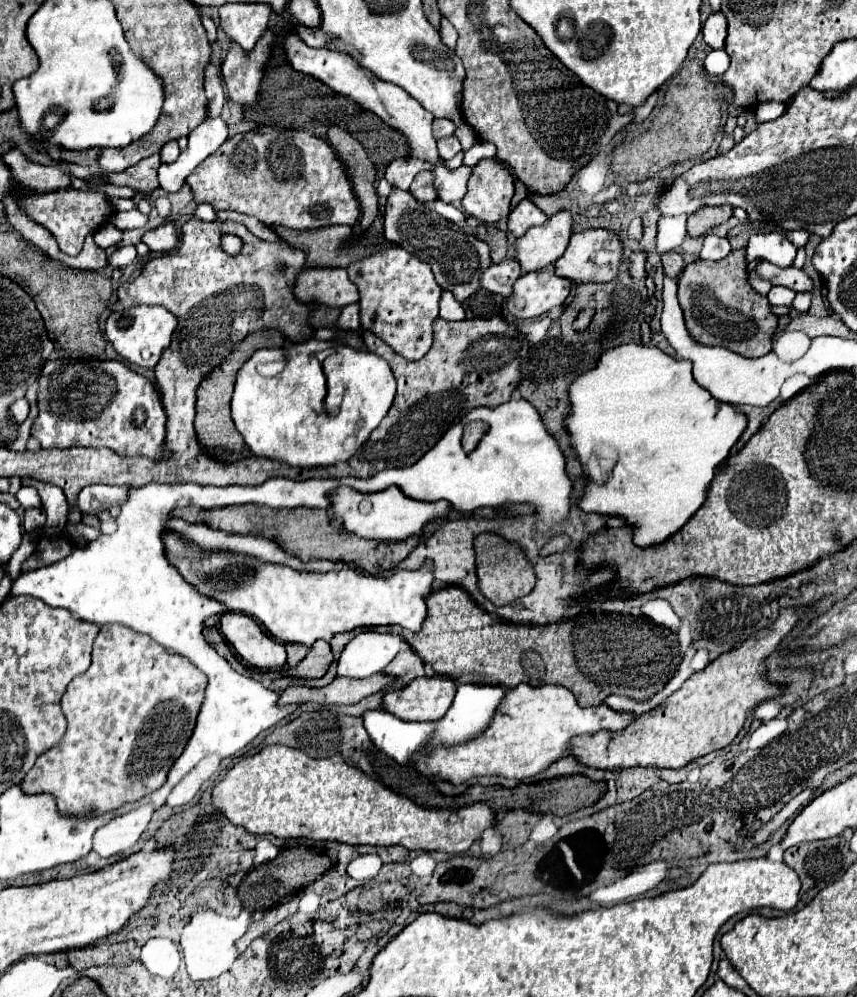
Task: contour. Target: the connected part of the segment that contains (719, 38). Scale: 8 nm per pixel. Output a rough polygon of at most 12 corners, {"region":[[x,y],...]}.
{"region":[[711,13],[703,25],[703,39],[723,49],[727,37],[725,15]]}

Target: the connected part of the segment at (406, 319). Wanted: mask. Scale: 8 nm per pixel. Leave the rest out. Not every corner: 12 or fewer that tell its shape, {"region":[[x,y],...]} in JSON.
{"region":[[403,247],[349,265],[361,327],[431,349],[441,287]]}

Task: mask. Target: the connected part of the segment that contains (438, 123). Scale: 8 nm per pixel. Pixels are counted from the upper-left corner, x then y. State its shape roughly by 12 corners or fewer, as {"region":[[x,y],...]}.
{"region":[[435,119],[432,133],[436,140],[454,134],[448,119]]}

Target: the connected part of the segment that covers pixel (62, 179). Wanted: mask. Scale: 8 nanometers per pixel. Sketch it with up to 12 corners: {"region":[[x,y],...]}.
{"region":[[21,149],[3,159],[25,189],[55,191],[71,185],[59,167],[31,163]]}

